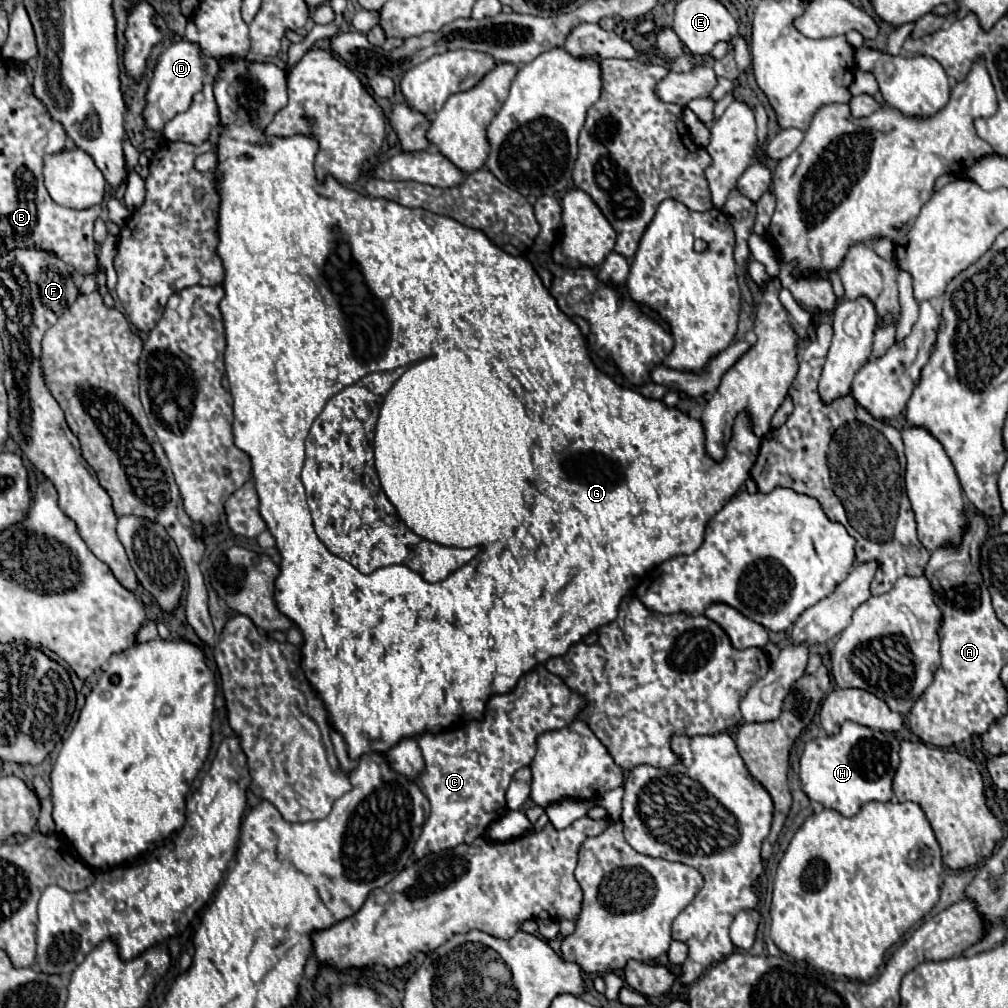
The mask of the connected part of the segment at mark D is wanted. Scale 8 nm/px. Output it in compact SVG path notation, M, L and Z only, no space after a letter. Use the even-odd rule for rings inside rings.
M178 41L178 43L172 43L166 47L166 51L160 55L158 59L158 65L154 69L154 75L152 75L152 81L150 81L150 87L148 87L148 95L146 95L146 111L144 111L144 117L146 117L146 123L150 129L154 131L162 131L164 125L176 115L176 113L182 113L190 107L192 103L192 97L202 89L202 83L204 83L204 77L206 75L216 75L218 71L218 61L214 57L206 57L202 51L200 51L200 45L198 43L192 43L192 41Z

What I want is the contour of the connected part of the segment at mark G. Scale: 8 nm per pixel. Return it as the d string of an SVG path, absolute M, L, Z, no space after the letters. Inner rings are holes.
M226 57L226 59L224 59L224 65L222 65L220 71L218 71L218 79L216 79L216 85L214 85L214 97L216 97L218 109L220 109L222 125L226 127L226 131L222 133L220 143L218 143L218 159L220 159L220 163L218 163L218 167L216 167L216 173L218 173L218 193L220 193L220 197L222 197L220 211L218 211L218 235L220 235L218 255L222 257L224 271L226 271L224 283L222 283L226 295L224 295L224 299L220 301L220 311L222 311L224 327L226 327L226 349L224 352L225 373L229 382L229 392L232 393L233 399L232 409L234 421L232 423L232 429L234 441L236 441L236 447L240 447L242 451L246 451L246 453L250 455L250 461L252 461L252 475L254 475L254 483L256 483L258 497L260 497L260 515L262 515L262 519L266 521L270 533L276 537L276 547L278 547L278 551L280 551L280 555L282 555L280 575L278 575L278 579L276 579L276 593L274 593L276 605L278 605L278 609L280 609L286 617L290 617L290 619L298 625L298 629L300 629L302 635L304 635L302 669L304 669L308 681L312 683L312 687L314 687L314 689L318 691L318 695L322 697L322 701L324 701L324 705L326 705L326 711L330 713L332 725L344 735L344 741L346 741L346 745L348 745L350 757L352 757L352 759L358 759L362 753L368 753L368 751L386 753L392 745L396 745L396 743L398 743L400 739L404 739L404 737L418 737L418 735L424 733L424 731L438 733L438 731L444 729L446 725L452 725L452 723L456 723L456 721L460 721L460 719L480 719L480 717L484 715L484 707L486 707L486 701L488 701L490 695L512 691L514 685L516 685L516 681L518 681L526 671L534 669L534 667L540 665L540 663L546 663L552 655L554 655L554 657L564 655L564 651L568 651L568 647L570 647L572 643L582 641L588 633L592 633L592 631L596 631L598 627L602 627L602 625L610 623L612 619L616 619L616 615L618 615L618 605L620 605L622 597L628 595L628 593L634 589L636 577L642 577L648 569L652 569L652 567L656 567L656 565L660 565L660 563L664 563L664 561L668 561L668 559L672 559L672 557L676 557L676 555L688 555L688 553L694 553L694 551L700 547L700 543L704 541L706 525L710 523L712 515L716 515L716 511L720 511L720 507L724 507L724 503L726 503L726 501L740 489L740 485L750 477L750 467L754 465L756 455L758 455L758 449L760 449L760 437L754 435L748 413L746 413L746 411L738 413L738 417L734 419L734 425L732 425L732 437L730 437L730 441L728 441L728 445L726 445L726 455L722 457L720 463L714 461L714 459L706 453L706 447L704 447L704 429L702 429L702 423L700 423L698 419L692 419L692 417L684 415L680 409L670 409L670 407L666 407L664 401L654 401L654 399L644 397L644 395L638 393L638 391L624 389L624 387L616 385L610 377L606 377L604 373L600 373L600 371L594 367L594 363L592 363L590 357L588 357L586 341L584 341L584 337L582 337L578 325L576 325L570 317L566 317L560 309L556 309L556 299L554 299L554 297L548 293L548 289L542 285L538 273L534 271L534 267L532 267L532 263L530 263L528 259L524 259L524 257L512 257L510 253L506 253L504 249L500 249L498 245L494 245L482 231L472 229L472 227L468 229L468 227L464 227L462 223L454 221L452 217L430 215L430 217L434 219L434 227L430 227L430 225L422 219L422 217L424 217L424 209L410 209L410 207L392 203L392 201L388 201L388 199L382 199L382 201L380 201L380 199L364 197L364 195L360 195L360 193L356 193L356 191L344 187L344 185L338 183L334 177L326 177L324 183L318 183L318 181L316 181L316 175L314 175L314 155L316 155L316 151L318 151L318 143L316 143L314 137L310 137L310 135L294 135L294 137L282 139L282 137L266 137L266 135L264 135L264 127L272 121L274 113L286 105L286 71L284 71L284 69L278 69L274 63L250 63L250 61L240 59L240 57ZM352 259L356 261L358 271L350 271L348 275L332 275L332 287L330 287L328 279L324 277L324 269L326 269L328 261L350 263ZM440 351L456 351L456 355L464 355L464 363L468 363L468 375L472 375L472 379L476 379L476 387L480 387L480 395L484 395L484 407L488 407L488 411L496 409L496 427L500 427L500 423L512 423L512 427L520 427L520 431L528 431L528 435L532 435L532 443L536 443L536 447L540 447L540 459L544 459L544 463L540 463L540 467L536 467L536 483L532 483L532 503L528 503L528 515L524 515L524 519L520 519L520 523L516 523L516 531L512 531L512 535L504 535L504 531L508 529L508 525L512 525L512 523L510 523L510 515L508 515L508 519L500 519L500 535L496 535L496 539L492 539L492 545L488 545L488 543L476 545L477 547L484 547L484 551L478 551L478 555L472 557L466 565L458 567L458 569L452 571L446 579L442 579L442 581L438 581L438 583L428 583L428 581L424 581L420 573L412 571L412 569L406 567L406 565L388 565L388 567L380 567L380 569L372 571L370 575L364 575L364 573L360 573L358 569L354 569L348 561L344 561L344 559L340 559L340 557L336 557L336 555L332 555L332 553L324 547L324 543L318 539L318 535L316 535L316 531L314 531L312 517L310 517L308 503L306 503L304 485L302 485L302 481L300 481L300 471L302 471L304 459L306 459L304 441L306 441L306 437L308 437L308 433L310 433L310 427L312 427L314 419L322 413L326 401L328 401L330 397L334 397L336 393L340 393L342 389L346 389L346 387L358 383L358 381L360 381L362 377L366 377L368 373L392 371L392 369L396 369L396 367L410 365L410 363L416 363L416 361L420 361L420 359L428 359L428 355L440 355Z

